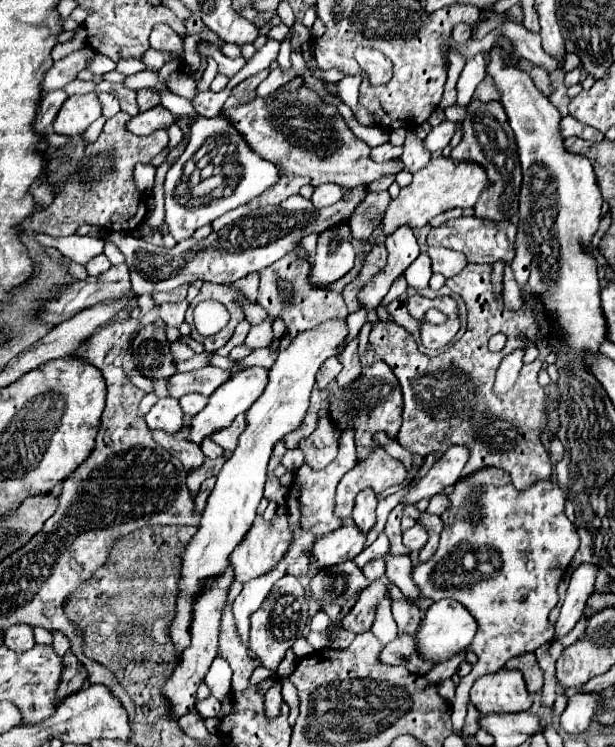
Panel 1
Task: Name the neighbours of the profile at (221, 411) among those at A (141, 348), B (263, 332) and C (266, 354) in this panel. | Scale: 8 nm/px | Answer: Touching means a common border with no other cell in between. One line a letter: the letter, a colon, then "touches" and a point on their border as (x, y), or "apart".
A: apart
B: apart
C: touches (257, 366)

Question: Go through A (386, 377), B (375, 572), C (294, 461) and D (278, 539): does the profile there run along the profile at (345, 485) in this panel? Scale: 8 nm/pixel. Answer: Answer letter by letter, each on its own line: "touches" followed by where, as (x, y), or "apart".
A: touches (370, 454)
B: apart
C: apart
D: apart

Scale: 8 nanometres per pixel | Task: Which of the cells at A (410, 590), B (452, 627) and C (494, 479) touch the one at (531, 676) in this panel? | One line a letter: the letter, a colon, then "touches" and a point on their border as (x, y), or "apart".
A: apart
B: apart
C: touches (526, 652)

